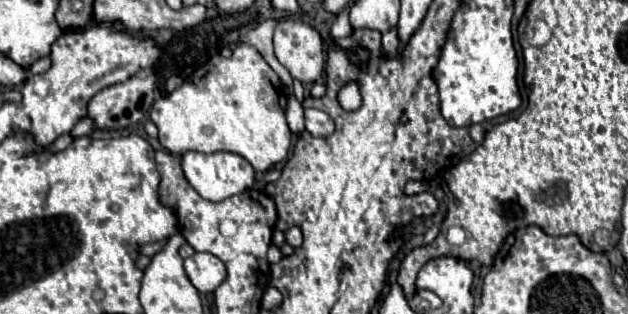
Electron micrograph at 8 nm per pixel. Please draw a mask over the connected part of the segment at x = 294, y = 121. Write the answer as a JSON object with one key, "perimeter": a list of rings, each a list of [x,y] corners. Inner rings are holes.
{"perimeter":[[[291,97],[289,105],[287,105],[287,123],[289,123],[291,133],[301,133],[305,129],[303,107],[301,107],[301,103],[295,97]]]}

